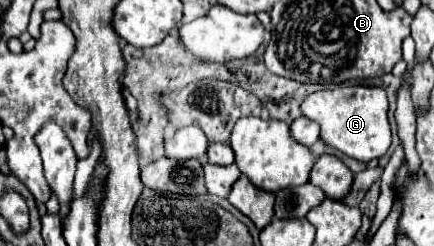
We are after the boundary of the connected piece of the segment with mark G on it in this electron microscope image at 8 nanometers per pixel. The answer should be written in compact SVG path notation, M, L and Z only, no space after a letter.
M337 86L309 94L301 110L307 118L319 122L325 144L359 162L373 162L381 158L391 144L391 128L387 120L387 94L377 86Z

